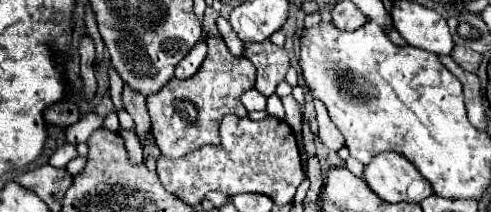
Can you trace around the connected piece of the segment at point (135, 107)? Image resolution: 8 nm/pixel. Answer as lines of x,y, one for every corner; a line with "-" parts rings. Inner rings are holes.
124,83
122,103
124,103
124,109
134,117
134,123
136,123
134,131
138,133
140,139
144,139
150,133
150,117
148,117
148,111
146,111
146,97
142,93
130,89

